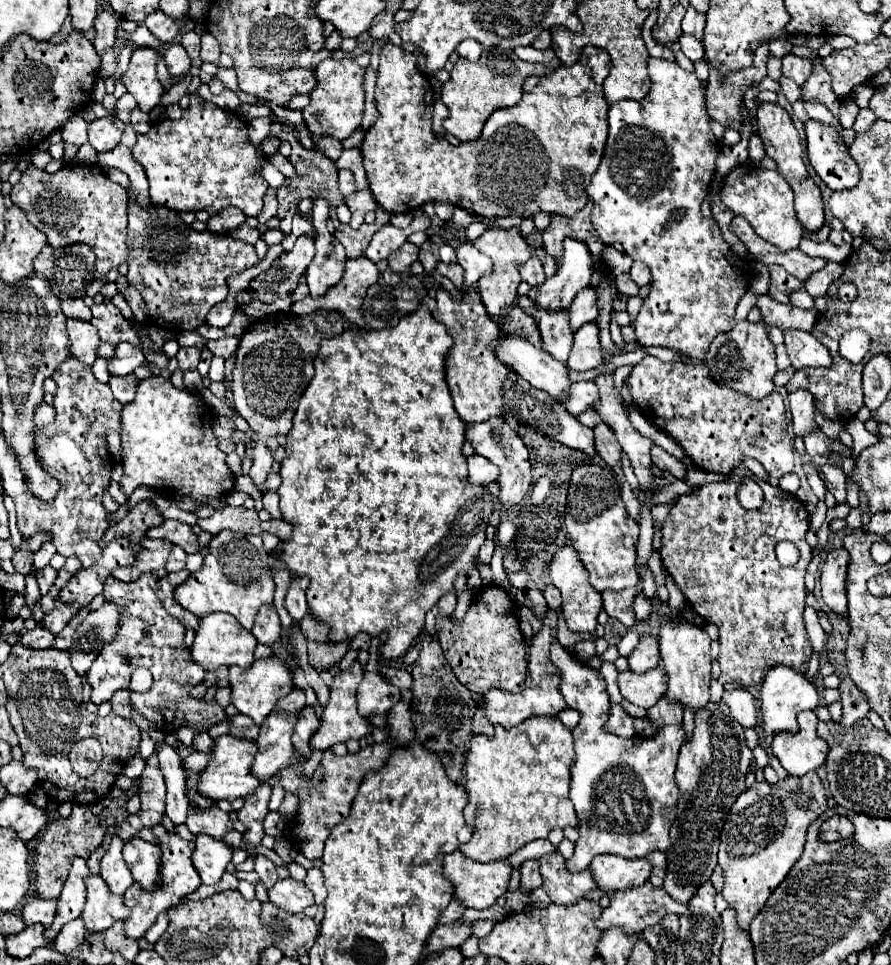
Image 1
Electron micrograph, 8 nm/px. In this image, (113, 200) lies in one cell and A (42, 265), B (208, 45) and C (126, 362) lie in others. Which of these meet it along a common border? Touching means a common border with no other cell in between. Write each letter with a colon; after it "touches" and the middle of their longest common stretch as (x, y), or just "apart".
A: touches (75, 244)
B: apart
C: apart

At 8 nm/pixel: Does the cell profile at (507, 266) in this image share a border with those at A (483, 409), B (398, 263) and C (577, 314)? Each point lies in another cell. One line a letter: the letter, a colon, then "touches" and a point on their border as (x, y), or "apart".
A: touches (484, 305)
B: apart
C: apart

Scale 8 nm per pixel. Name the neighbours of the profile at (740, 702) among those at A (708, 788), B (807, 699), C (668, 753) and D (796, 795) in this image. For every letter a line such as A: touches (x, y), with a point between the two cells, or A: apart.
A: touches (731, 714)
B: touches (757, 712)
C: apart
D: apart

